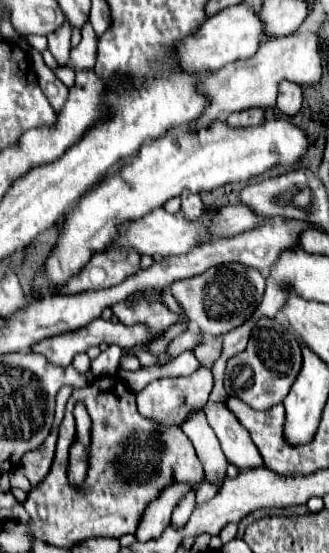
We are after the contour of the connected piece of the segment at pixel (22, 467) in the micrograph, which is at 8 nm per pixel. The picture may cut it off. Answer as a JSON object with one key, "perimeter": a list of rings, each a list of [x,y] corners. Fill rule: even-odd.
{"perimeter":[[[57,427],[51,429],[49,437],[45,439],[45,443],[41,447],[37,447],[35,451],[29,451],[23,455],[21,463],[19,463],[19,471],[29,479],[31,487],[35,487],[37,483],[41,483],[41,479],[47,475],[53,455],[55,455],[55,445],[57,445]]]}

